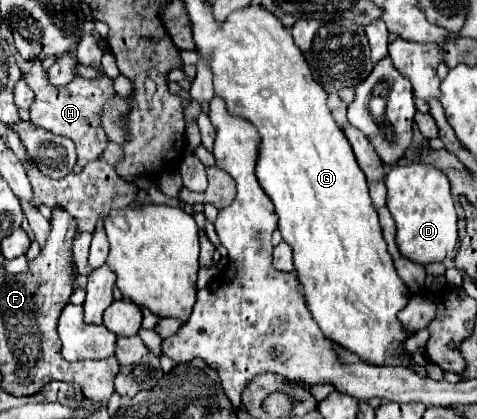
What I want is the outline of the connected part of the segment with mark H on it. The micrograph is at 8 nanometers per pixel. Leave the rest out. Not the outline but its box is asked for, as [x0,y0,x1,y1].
[22,57,114,165]

